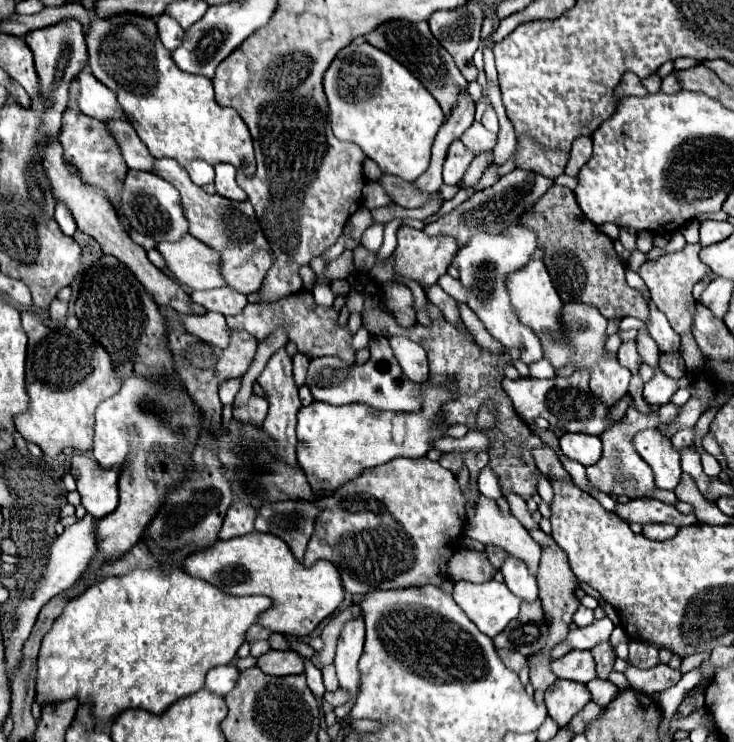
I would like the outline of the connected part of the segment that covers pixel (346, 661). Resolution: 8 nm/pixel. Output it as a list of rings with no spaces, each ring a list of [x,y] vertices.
[[[348,622],[348,626],[344,626],[344,634],[340,636],[340,642],[336,648],[336,660],[334,660],[340,688],[346,690],[350,696],[346,704],[340,704],[334,708],[338,720],[348,716],[352,706],[356,704],[356,696],[360,690],[358,660],[362,656],[362,650],[364,650],[364,622]]]

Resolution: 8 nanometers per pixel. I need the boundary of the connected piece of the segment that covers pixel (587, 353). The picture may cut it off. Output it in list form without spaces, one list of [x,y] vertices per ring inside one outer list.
[[[566,302],[562,306],[562,332],[566,336],[566,342],[560,342],[552,338],[548,332],[544,332],[542,350],[544,360],[548,360],[556,372],[566,366],[590,370],[590,388],[594,390],[594,394],[602,398],[606,404],[614,404],[628,392],[628,382],[632,374],[628,368],[620,366],[616,354],[610,354],[606,350],[606,324],[608,320],[600,314],[598,308],[580,302]]]

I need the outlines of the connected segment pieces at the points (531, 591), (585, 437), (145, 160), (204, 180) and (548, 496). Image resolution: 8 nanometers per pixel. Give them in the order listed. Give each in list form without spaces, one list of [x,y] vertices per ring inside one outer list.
[[[512,554],[506,556],[500,572],[504,574],[504,582],[506,586],[520,598],[532,602],[538,598],[538,582],[536,582],[536,576],[532,576],[528,572],[528,566],[520,560],[520,558],[514,558]]]
[[[566,432],[560,438],[560,448],[570,460],[580,462],[582,466],[592,466],[602,456],[602,442],[600,442],[600,438],[598,436],[590,436],[590,434]]]
[[[106,120],[108,128],[112,130],[120,150],[122,150],[122,156],[128,164],[128,168],[138,168],[138,170],[146,170],[150,172],[152,170],[152,156],[148,154],[148,148],[144,146],[144,142],[138,138],[136,130],[132,128],[130,122],[122,122],[122,120]]]
[[[200,158],[192,160],[190,164],[186,164],[186,172],[190,174],[192,182],[196,182],[198,186],[204,186],[204,184],[212,184],[214,182],[214,168],[208,162],[200,160]]]
[[[541,474],[537,485],[537,492],[543,501],[548,502],[549,504],[552,502],[554,495],[552,486],[550,484],[550,481],[543,474]]]

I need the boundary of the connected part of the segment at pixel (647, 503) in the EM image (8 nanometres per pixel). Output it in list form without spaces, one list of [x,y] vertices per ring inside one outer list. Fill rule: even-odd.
[[[630,500],[628,504],[618,504],[616,514],[626,522],[638,522],[638,524],[650,524],[650,522],[670,522],[684,527],[697,522],[694,514],[682,514],[664,502],[658,500]]]

